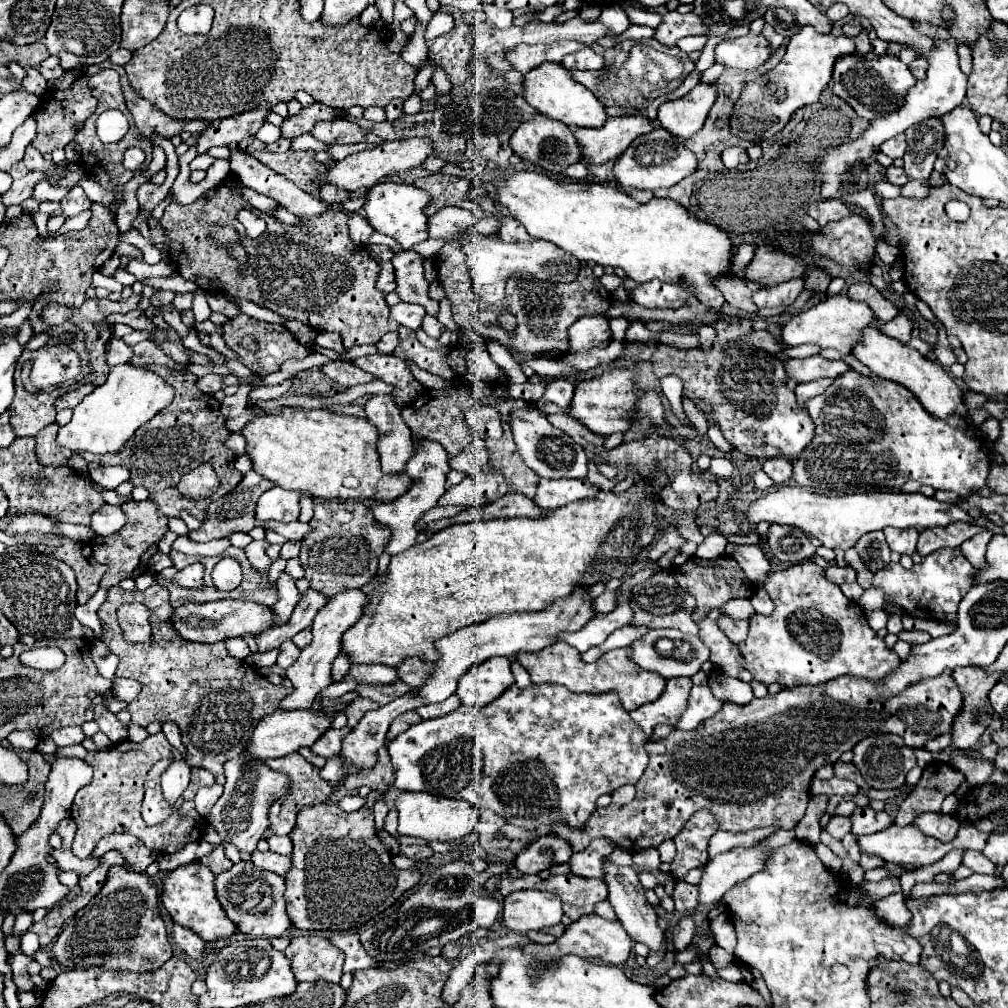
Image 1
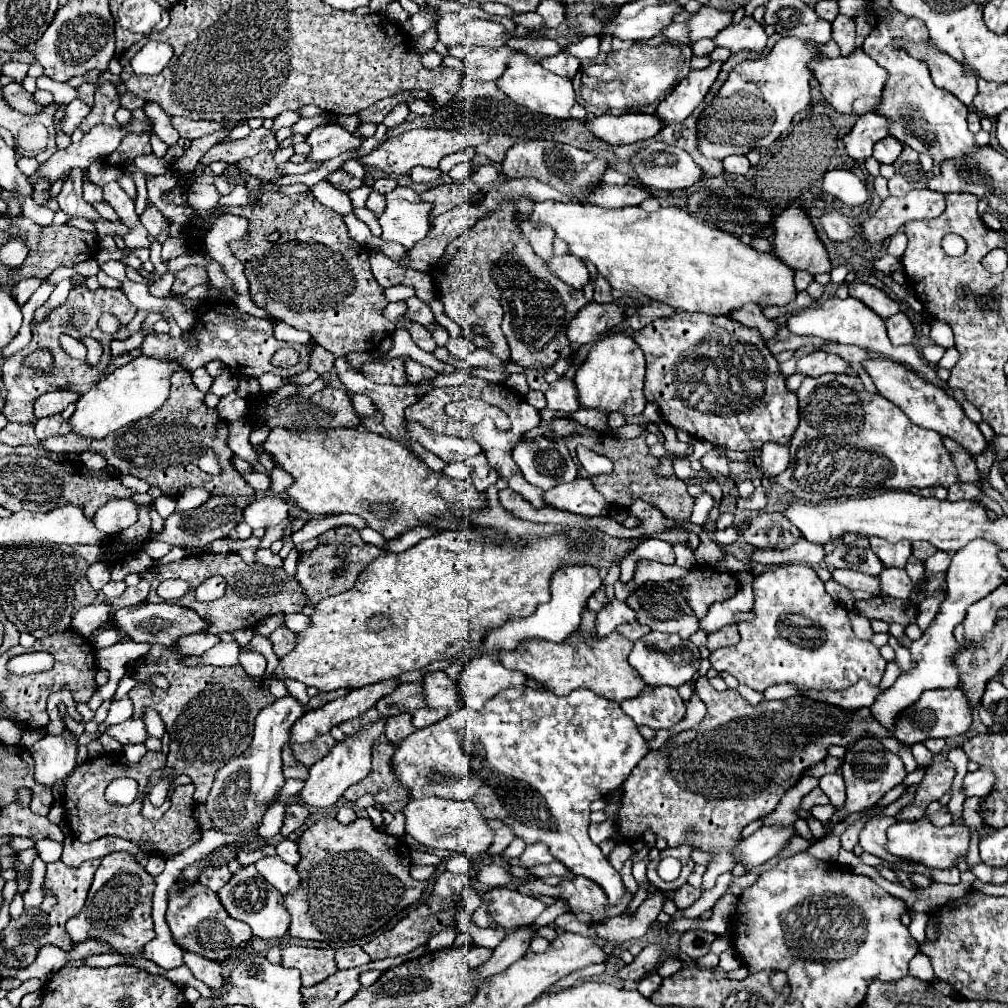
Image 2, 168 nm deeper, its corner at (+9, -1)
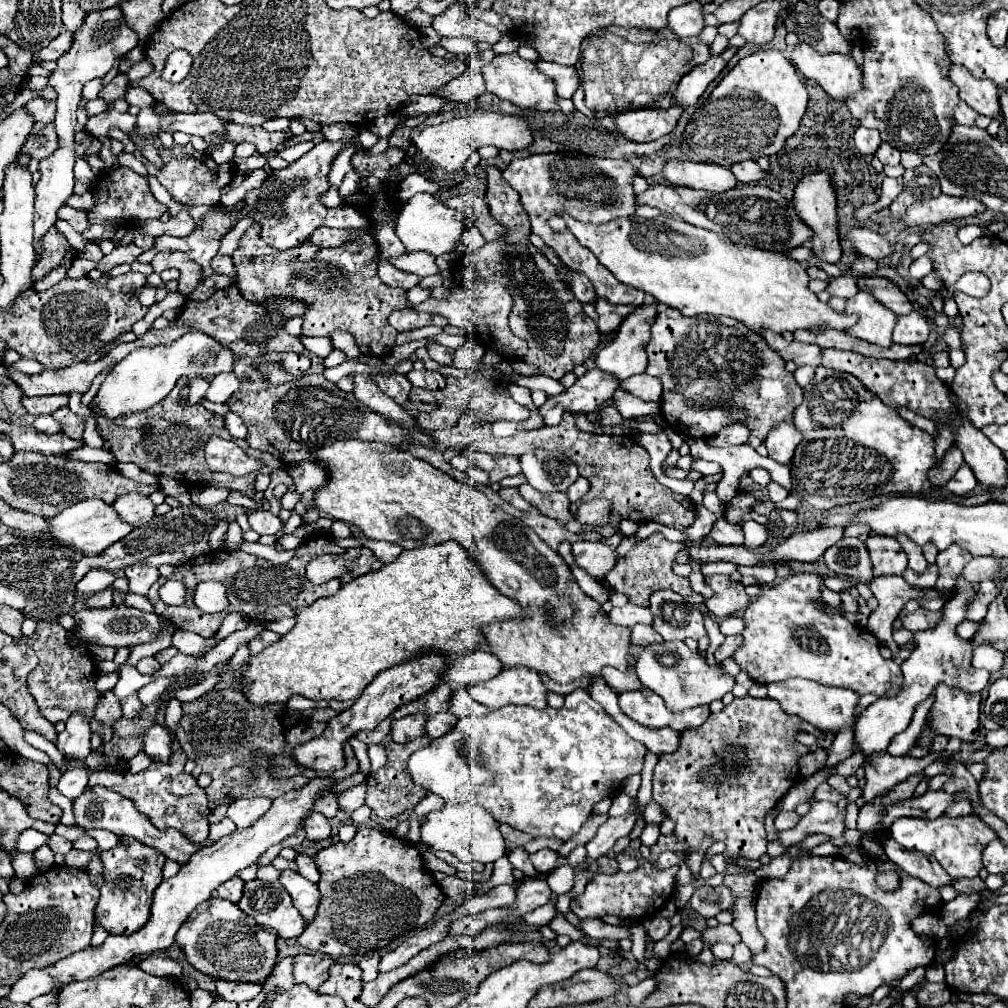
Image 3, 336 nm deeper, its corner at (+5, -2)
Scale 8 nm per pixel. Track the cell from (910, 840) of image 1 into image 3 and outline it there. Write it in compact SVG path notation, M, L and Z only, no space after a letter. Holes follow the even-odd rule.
M941 815L933 821L901 817L891 825L891 835L897 843L901 843L901 847L917 849L921 853L933 855L953 879L977 877L979 871L981 871L981 853L997 837L991 831L991 827L987 827L977 815L955 817L955 819L951 819L947 815Z

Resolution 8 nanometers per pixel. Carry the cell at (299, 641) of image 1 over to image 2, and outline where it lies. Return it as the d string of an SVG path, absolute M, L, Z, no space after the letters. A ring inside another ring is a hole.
M277 628L271 636L271 642L273 642L273 652L279 656L279 658L283 658L285 654L289 654L291 650L293 650L293 646L297 644L297 634L295 632L291 632L289 628Z

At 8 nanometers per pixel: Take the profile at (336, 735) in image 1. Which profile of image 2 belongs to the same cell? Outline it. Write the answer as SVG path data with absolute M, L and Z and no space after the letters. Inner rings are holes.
M330 733L317 737L311 743L295 744L293 754L299 762L303 762L305 766L313 766L317 761L324 758L336 744L336 740Z

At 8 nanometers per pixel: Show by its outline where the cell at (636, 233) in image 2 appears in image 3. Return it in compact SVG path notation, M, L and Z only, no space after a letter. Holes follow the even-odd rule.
M563 215L569 231L575 239L587 247L601 265L605 265L617 281L643 289L649 293L657 303L665 303L667 307L679 309L683 315L723 315L745 323L753 333L761 333L769 329L773 333L793 333L797 329L837 329L847 331L855 321L853 315L845 315L841 311L833 311L827 303L821 303L813 291L809 291L809 275L799 261L793 261L777 251L765 251L759 247L747 247L741 243L733 243L721 233L713 233L695 225L685 223L677 217L659 215L655 219L643 217L629 217L629 219L613 219L603 225L581 223L569 215Z

